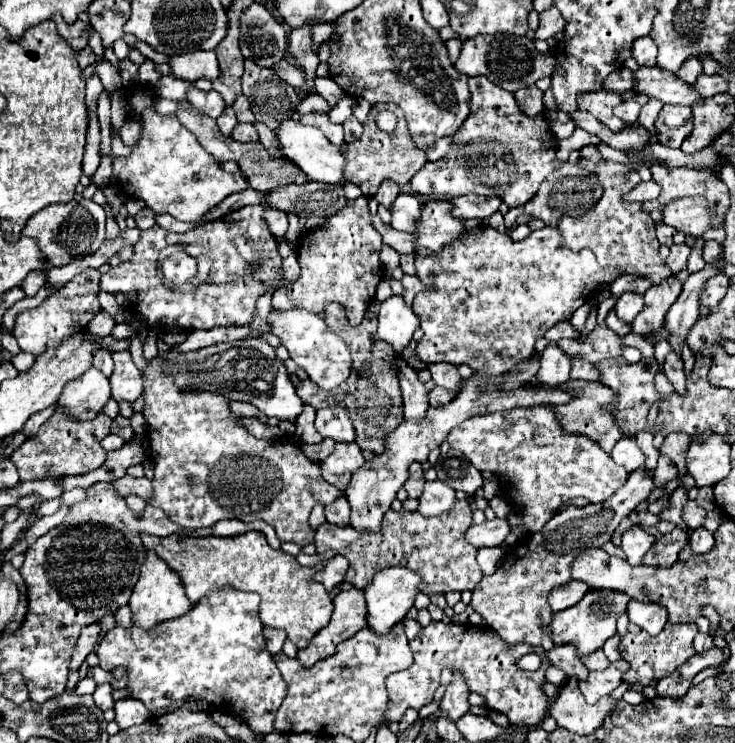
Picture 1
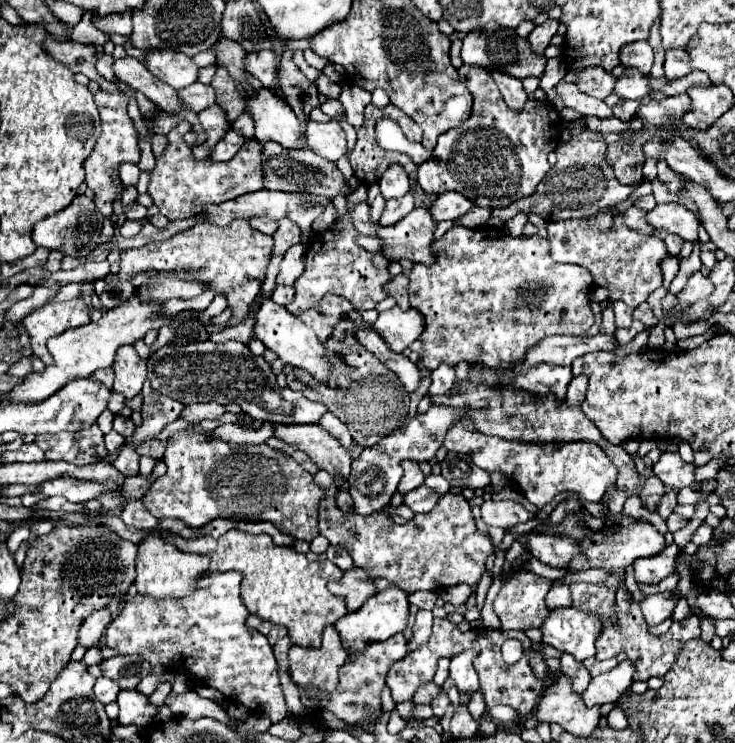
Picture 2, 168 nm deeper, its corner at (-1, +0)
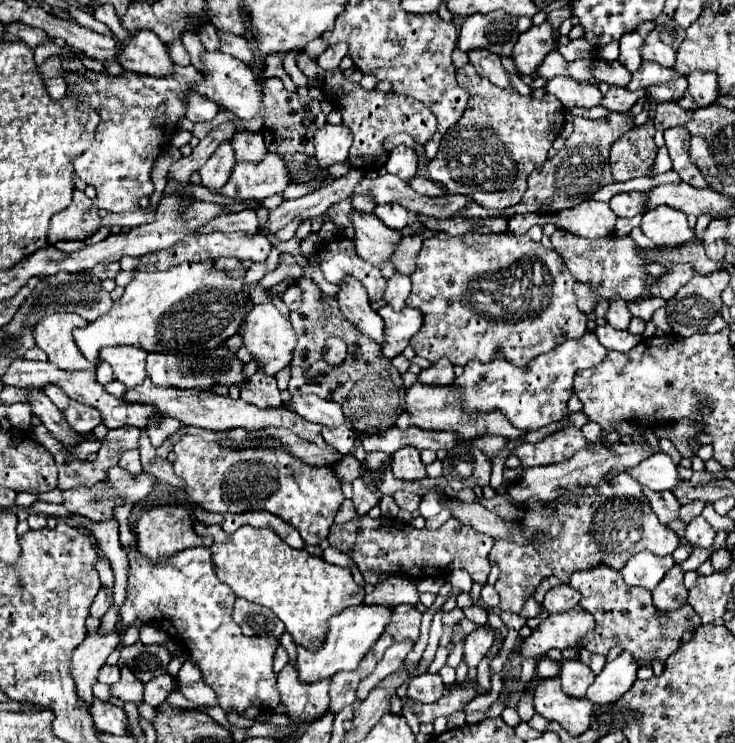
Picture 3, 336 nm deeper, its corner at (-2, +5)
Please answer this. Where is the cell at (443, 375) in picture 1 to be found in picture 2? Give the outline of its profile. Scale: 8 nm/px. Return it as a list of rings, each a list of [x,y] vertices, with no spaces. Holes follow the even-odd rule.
[[[440,364],[436,370],[432,370],[432,386],[430,386],[430,394],[446,394],[456,382],[456,374],[454,368],[448,364]]]

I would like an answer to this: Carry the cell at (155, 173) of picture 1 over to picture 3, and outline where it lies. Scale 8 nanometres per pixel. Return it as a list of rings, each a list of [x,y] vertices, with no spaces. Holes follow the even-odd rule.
[[[265,153],[259,165],[253,163],[237,163],[231,171],[229,183],[219,191],[225,197],[235,201],[271,197],[281,193],[291,183],[285,161],[279,155]]]

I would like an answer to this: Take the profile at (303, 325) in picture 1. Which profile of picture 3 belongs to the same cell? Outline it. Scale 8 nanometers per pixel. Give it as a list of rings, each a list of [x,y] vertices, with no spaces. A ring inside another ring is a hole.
[[[271,303],[255,305],[249,311],[249,315],[247,315],[247,319],[245,319],[239,335],[243,337],[243,345],[249,349],[249,353],[253,355],[253,359],[257,361],[259,369],[265,375],[273,377],[277,371],[285,369],[291,363],[293,349],[297,345],[297,337],[295,337],[295,331],[293,331],[291,323]]]

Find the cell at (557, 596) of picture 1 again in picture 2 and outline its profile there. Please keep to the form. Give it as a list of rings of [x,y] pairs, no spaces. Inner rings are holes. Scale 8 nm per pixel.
[[[560,584],[560,586],[552,586],[546,594],[546,606],[550,610],[560,608],[560,606],[572,606],[572,594],[570,594],[570,586]]]

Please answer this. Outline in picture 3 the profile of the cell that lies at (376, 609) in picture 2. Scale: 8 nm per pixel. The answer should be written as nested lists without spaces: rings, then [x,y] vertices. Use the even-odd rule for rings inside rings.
[[[355,605],[331,617],[329,633],[323,647],[319,647],[313,653],[305,653],[305,649],[297,647],[297,671],[301,681],[315,683],[315,681],[333,677],[339,671],[357,669],[359,661],[365,657],[365,653],[377,643],[377,639],[385,631],[389,619],[391,619],[391,607],[385,607],[385,605]]]

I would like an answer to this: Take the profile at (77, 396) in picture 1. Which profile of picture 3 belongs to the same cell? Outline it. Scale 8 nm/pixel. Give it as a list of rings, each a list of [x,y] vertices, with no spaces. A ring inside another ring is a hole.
[[[71,401],[69,409],[65,411],[65,419],[67,423],[79,433],[79,435],[87,435],[91,433],[103,419],[99,417],[99,411],[91,405],[83,405],[77,401]]]

